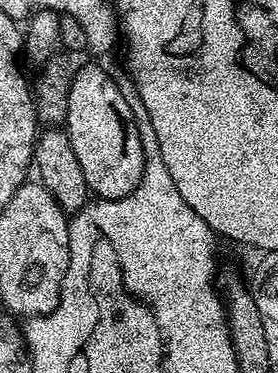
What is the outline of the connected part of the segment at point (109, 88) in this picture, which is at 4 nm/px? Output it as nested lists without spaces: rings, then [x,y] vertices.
[[[96,64],[78,66],[74,71],[72,88],[68,92],[68,116],[64,123],[66,135],[72,140],[72,148],[76,152],[76,160],[80,160],[80,169],[84,171],[84,180],[91,195],[98,198],[119,198],[128,196],[136,184],[140,184],[140,176],[146,163],[144,134],[138,131],[138,121],[127,101],[120,96],[120,90]]]

